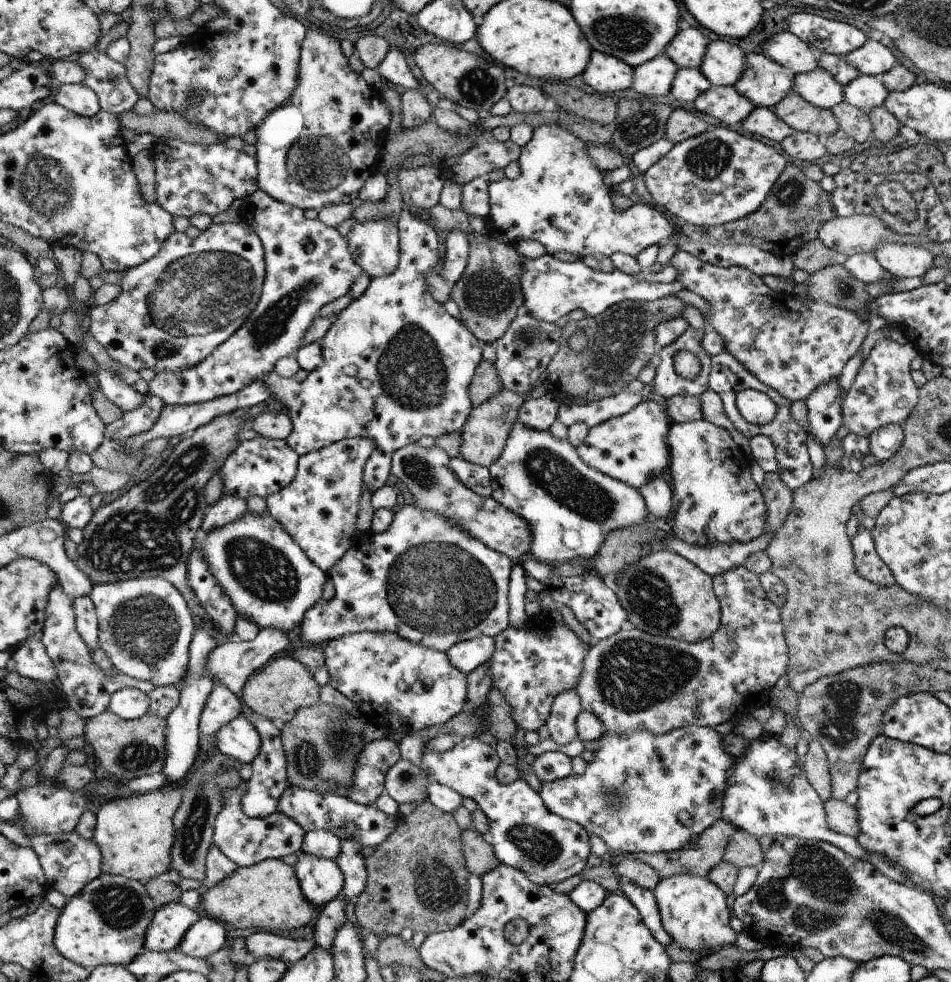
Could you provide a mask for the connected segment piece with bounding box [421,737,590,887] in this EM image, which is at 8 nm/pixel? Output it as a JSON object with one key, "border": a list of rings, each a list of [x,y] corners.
{"border":[[[475,737],[458,739],[449,751],[421,748],[422,765],[432,774],[432,781],[453,788],[463,797],[470,797],[488,817],[487,839],[497,859],[517,868],[538,886],[556,886],[571,876],[578,875],[590,856],[588,831],[581,824],[549,811],[541,793],[534,791],[519,778],[509,785],[501,785],[495,777],[501,760],[497,749]]]}

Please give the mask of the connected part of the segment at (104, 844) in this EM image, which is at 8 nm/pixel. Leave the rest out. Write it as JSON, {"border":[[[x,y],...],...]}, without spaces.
{"border":[[[176,785],[138,796],[125,793],[101,806],[92,838],[102,848],[103,872],[147,882],[170,870],[177,834],[173,819],[183,799],[181,790],[181,786]]]}

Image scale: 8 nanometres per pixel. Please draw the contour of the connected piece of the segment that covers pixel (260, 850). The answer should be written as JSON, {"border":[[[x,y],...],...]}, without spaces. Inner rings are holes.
{"border":[[[243,780],[238,788],[224,792],[224,804],[215,820],[213,845],[220,848],[238,867],[247,867],[266,859],[281,859],[300,852],[305,830],[278,811],[266,818],[249,817],[242,810],[241,803],[246,788],[247,781]]]}

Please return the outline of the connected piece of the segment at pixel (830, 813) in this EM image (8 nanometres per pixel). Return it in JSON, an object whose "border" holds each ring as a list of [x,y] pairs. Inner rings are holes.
{"border":[[[834,798],[825,801],[824,806],[825,821],[834,832],[849,837],[858,836],[861,830],[856,806]]]}

